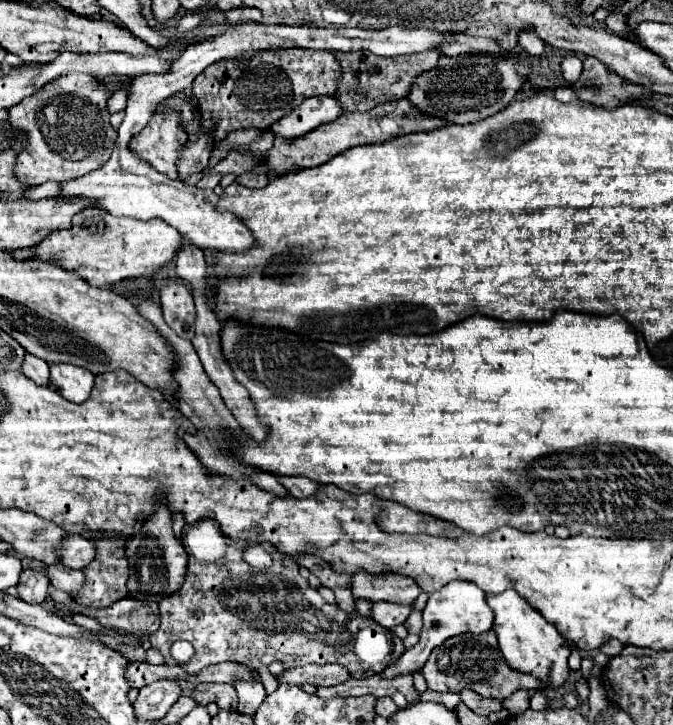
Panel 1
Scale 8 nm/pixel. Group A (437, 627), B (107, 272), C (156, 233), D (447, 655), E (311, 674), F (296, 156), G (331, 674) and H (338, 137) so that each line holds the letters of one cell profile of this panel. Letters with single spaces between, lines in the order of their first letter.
A
B C
D
E G
F H

